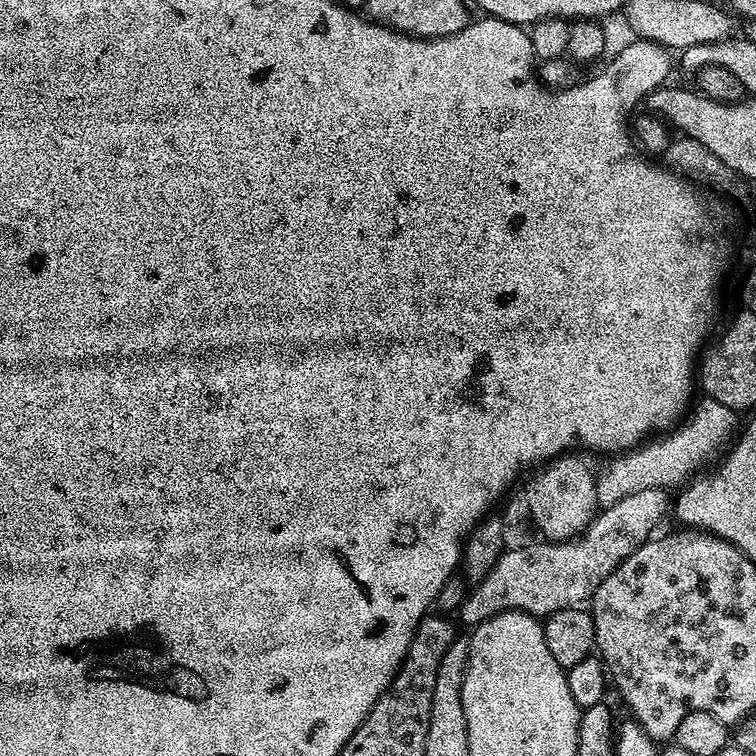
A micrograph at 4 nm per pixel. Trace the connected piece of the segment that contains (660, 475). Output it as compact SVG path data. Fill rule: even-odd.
M701 395L699 399L671 430L609 459L612 461L605 466L604 473L596 476L597 505L607 506L622 498L630 498L630 494L638 494L638 490L668 490L671 484L683 485L703 469L700 468L703 464L711 465L733 443L738 432L738 413L709 396Z

